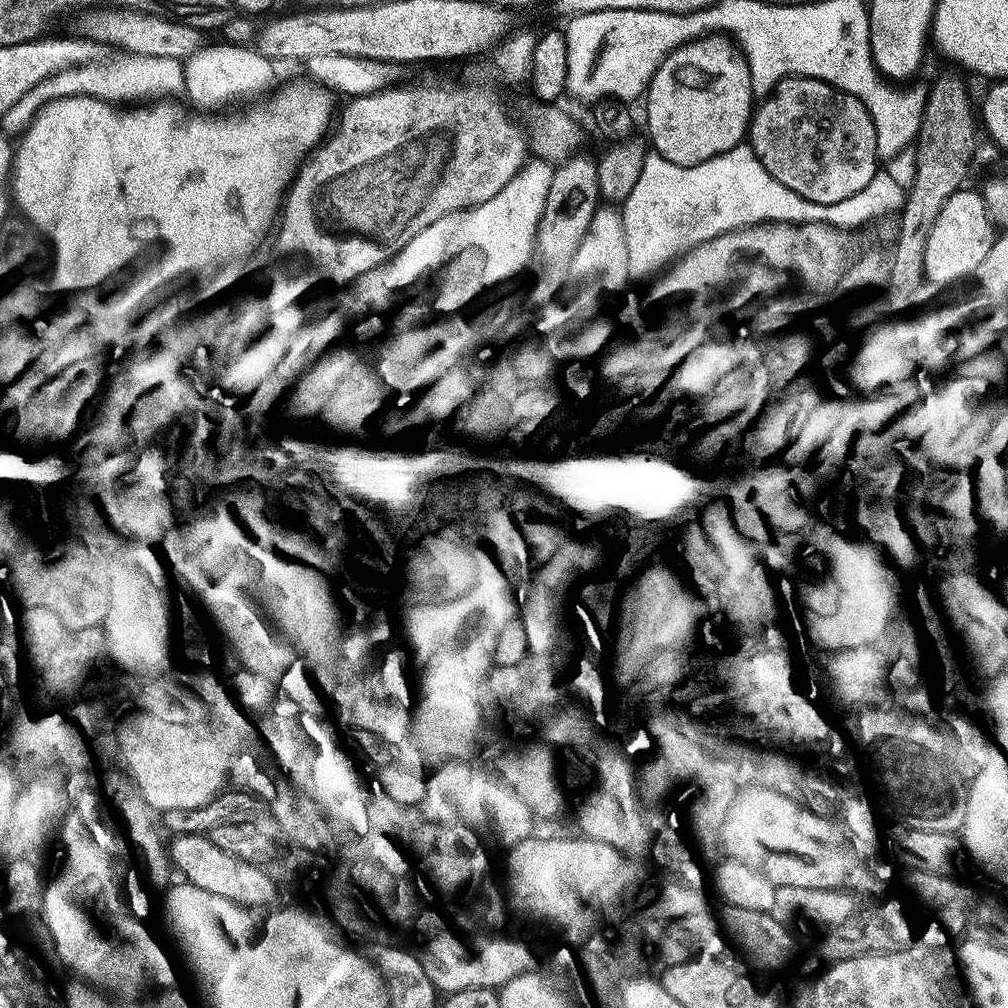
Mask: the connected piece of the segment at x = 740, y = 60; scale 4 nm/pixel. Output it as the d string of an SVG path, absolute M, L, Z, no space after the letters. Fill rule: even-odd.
M704 34L680 44L652 75L647 100L651 147L670 162L694 166L729 152L747 137L754 109L744 53L724 34Z

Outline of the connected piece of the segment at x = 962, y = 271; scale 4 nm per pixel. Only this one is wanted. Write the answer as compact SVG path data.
M968 191L955 192L946 199L930 230L924 254L924 278L929 285L932 283L955 286L967 280L970 274L974 274L974 270L978 270L982 258L986 258L987 252L990 251L994 239L994 225L986 214L984 197L979 191Z

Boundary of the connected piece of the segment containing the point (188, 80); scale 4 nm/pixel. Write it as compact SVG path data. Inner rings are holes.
M219 43L200 47L183 61L184 92L200 110L222 110L218 108L224 108L243 96L262 95L272 84L272 76L268 73L269 61L263 58L255 47Z

